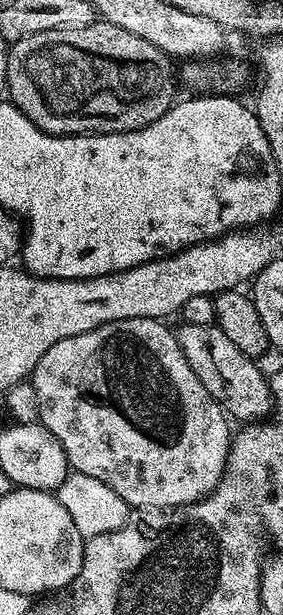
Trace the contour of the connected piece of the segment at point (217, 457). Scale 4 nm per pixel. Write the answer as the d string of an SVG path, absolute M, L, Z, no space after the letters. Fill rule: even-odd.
M122 319L89 329L89 333L81 333L77 337L65 337L65 341L57 341L57 345L53 345L49 353L37 361L35 370L29 376L29 384L35 390L38 403L38 422L47 427L53 437L57 437L61 449L65 449L67 454L70 470L85 473L85 477L97 477L97 481L109 485L109 489L113 489L113 493L125 500L131 509L174 509L204 499L223 476L233 438L233 427L230 427L232 424L227 412L212 397L209 389L201 385L197 373L193 373L189 361L185 361L185 353L181 353L178 334L170 331L167 325L161 319Z

